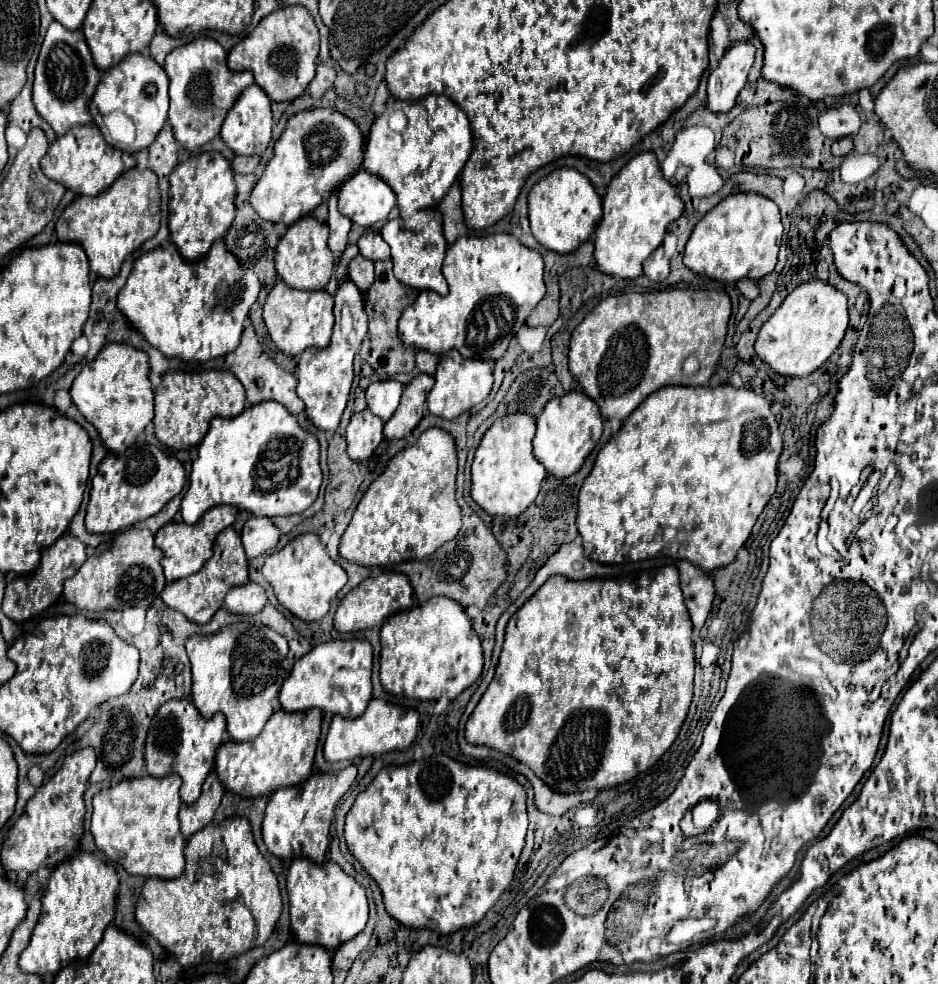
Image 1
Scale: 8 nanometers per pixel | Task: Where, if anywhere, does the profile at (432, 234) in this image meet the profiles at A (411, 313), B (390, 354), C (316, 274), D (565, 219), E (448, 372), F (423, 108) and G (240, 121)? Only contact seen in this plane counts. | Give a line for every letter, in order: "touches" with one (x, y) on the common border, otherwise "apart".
A: touches (442, 276)
B: touches (401, 280)
C: apart
D: apart
E: apart
F: touches (417, 211)
G: apart

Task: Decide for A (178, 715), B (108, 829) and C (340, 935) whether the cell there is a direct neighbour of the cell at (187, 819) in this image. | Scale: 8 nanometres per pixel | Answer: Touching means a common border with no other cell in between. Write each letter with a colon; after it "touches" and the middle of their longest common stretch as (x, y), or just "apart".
A: touches (201, 789)
B: touches (179, 823)
C: apart

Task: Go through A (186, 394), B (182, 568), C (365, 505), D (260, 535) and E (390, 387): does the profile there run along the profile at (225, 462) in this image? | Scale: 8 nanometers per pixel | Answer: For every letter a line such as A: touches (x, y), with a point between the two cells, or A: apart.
A: touches (219, 416)
B: touches (210, 508)
C: apart
D: touches (262, 516)
E: apart

